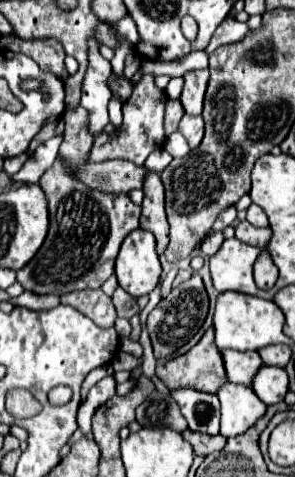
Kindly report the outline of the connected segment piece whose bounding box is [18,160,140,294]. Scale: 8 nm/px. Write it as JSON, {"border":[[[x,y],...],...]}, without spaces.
{"border":[[[56,160],[52,168],[48,168],[40,178],[40,188],[46,194],[48,210],[50,210],[50,230],[48,236],[40,248],[40,252],[22,268],[18,270],[18,282],[24,286],[24,290],[30,290],[34,294],[68,294],[72,290],[80,288],[100,288],[112,274],[114,274],[114,262],[120,250],[122,240],[138,228],[140,218],[140,206],[132,204],[126,194],[108,196],[102,192],[94,192],[82,182],[78,182],[68,170],[66,164]]]}

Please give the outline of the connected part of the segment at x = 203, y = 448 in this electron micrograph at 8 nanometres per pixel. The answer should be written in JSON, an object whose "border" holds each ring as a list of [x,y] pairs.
{"border":[[[186,430],[182,436],[184,436],[184,440],[188,440],[192,444],[194,454],[198,454],[198,456],[208,456],[216,450],[222,450],[224,444],[226,444],[226,438],[222,434],[208,436],[208,434],[198,434],[198,432]]]}

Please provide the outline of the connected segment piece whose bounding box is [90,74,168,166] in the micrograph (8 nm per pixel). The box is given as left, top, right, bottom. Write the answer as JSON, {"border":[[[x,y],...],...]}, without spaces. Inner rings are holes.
{"border":[[[144,74],[140,78],[140,82],[134,86],[132,98],[126,100],[124,106],[122,106],[122,114],[124,114],[122,126],[114,134],[102,132],[98,138],[94,138],[94,146],[90,150],[90,160],[92,162],[102,162],[102,160],[120,158],[120,160],[130,160],[136,166],[144,166],[148,154],[162,148],[164,142],[166,142],[166,134],[164,134],[164,128],[162,128],[166,100],[168,100],[168,96],[166,96],[164,90],[160,90],[156,86],[154,76]]]}

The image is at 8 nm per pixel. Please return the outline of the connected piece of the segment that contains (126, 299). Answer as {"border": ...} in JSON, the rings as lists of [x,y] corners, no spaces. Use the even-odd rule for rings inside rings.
{"border":[[[116,288],[116,292],[112,294],[112,302],[114,302],[114,308],[118,312],[118,318],[126,318],[130,320],[134,314],[140,314],[142,308],[148,304],[148,296],[142,296],[142,298],[134,298],[130,296],[124,288]]]}

